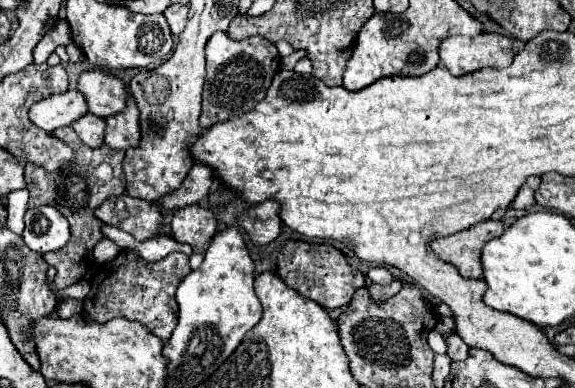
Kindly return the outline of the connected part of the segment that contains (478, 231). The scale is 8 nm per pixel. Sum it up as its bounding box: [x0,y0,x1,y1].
[431,218,509,278]

